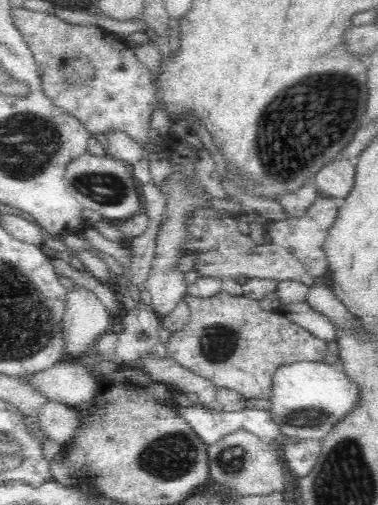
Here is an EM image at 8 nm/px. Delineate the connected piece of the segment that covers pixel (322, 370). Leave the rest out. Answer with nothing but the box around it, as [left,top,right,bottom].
[270,361,360,441]

